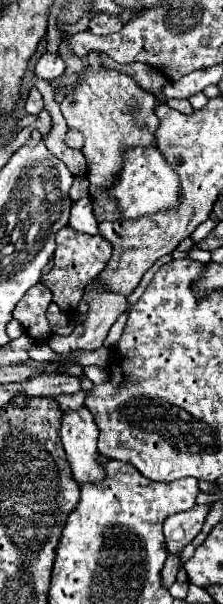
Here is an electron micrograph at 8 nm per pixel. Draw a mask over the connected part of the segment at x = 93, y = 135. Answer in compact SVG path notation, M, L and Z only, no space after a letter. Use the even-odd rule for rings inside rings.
M102 65L100 71L94 71L92 67L86 67L78 73L78 85L74 91L70 91L64 101L60 103L62 115L68 123L68 127L78 129L86 143L84 143L84 157L88 165L88 179L90 179L90 197L94 201L94 215L98 221L114 221L120 219L116 211L116 203L108 199L108 191L104 189L106 183L112 183L122 169L122 153L128 145L152 145L154 143L154 131L158 129L158 117L154 115L156 109L156 97L148 91L144 91L132 75L126 75L116 69L108 69ZM130 105L142 105L144 115L140 119L134 119L130 111L126 111Z

